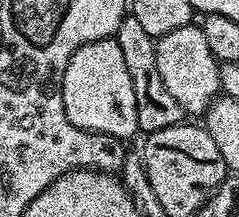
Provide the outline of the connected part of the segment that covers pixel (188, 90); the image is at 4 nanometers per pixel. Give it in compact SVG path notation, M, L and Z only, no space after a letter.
M189 24L168 32L166 36L156 39L158 56L158 73L174 100L183 108L185 115L203 115L221 93L220 62L218 62L209 45L206 44L203 25Z

